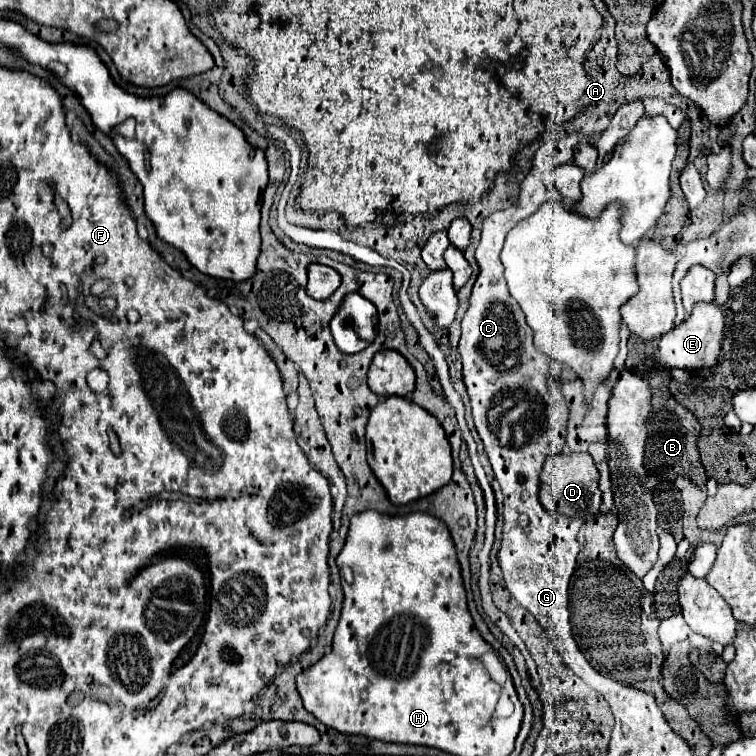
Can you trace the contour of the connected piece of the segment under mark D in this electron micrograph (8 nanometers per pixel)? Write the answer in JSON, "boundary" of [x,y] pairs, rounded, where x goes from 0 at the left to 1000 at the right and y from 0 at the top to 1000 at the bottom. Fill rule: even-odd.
{"boundary":[[[754,598],[728,603],[717,619],[714,630],[714,664],[730,680],[746,680],[751,685],[786,683],[794,675],[794,627],[778,598]]]}

